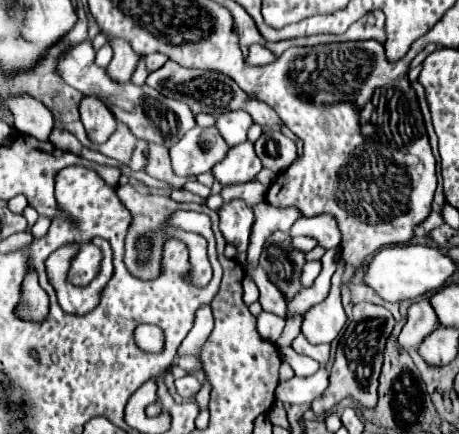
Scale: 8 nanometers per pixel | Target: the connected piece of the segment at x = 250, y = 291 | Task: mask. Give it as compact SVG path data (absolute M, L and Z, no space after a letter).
M246 277L244 279L244 303L250 305L254 301L258 301L258 287L250 277Z

